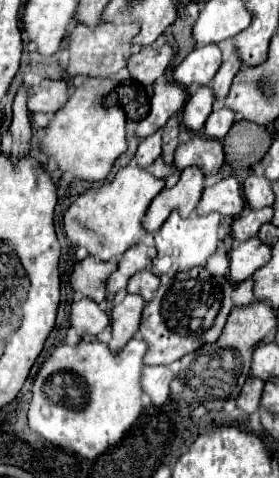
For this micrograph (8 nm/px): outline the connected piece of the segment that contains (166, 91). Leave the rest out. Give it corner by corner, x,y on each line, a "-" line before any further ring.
156,82
150,100
150,114
136,124
136,136
146,138
162,128
186,102
186,90
176,82

